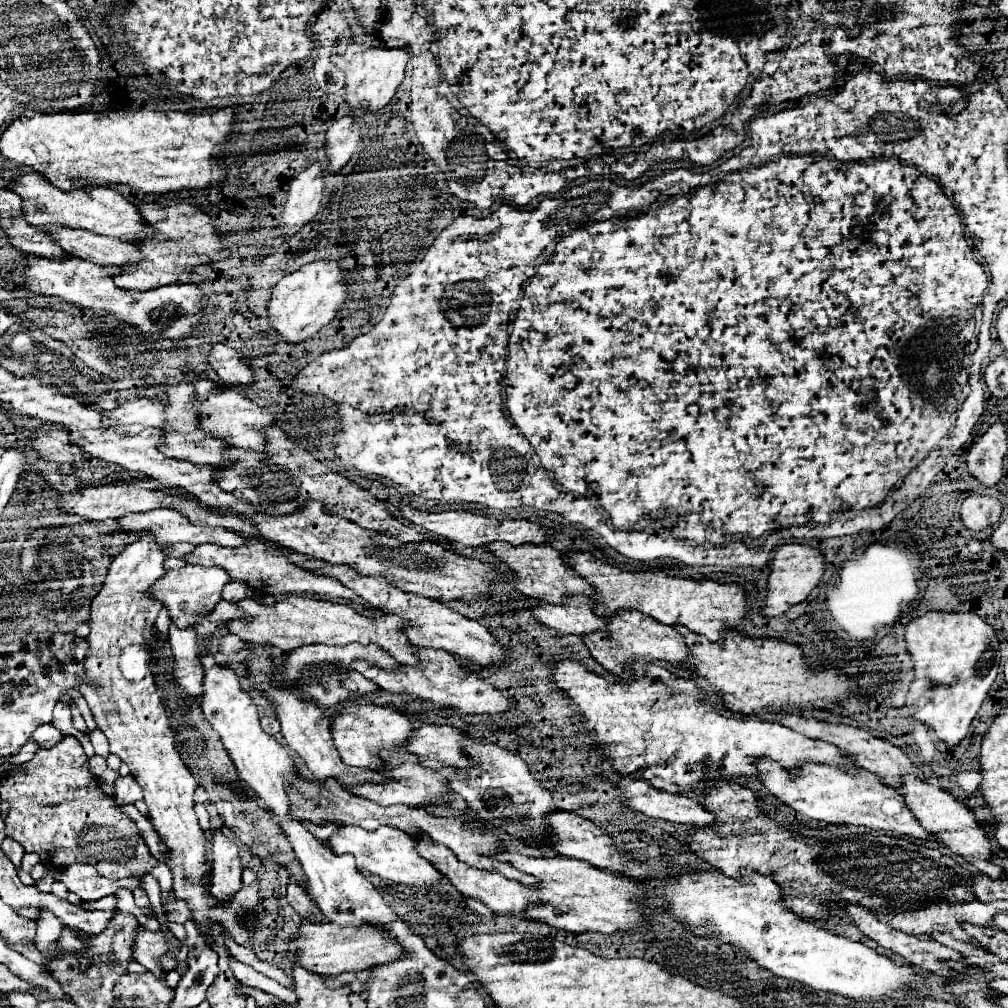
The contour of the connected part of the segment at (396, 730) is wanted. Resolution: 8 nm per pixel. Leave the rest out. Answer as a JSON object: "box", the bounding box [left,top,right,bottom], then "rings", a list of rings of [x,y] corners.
{"box":[331,704,415,770],"rings":[[[373,704],[345,706],[331,718],[331,738],[335,742],[335,748],[341,760],[347,766],[359,766],[359,768],[369,768],[369,770],[377,770],[383,764],[381,758],[377,756],[381,750],[403,748],[413,728],[415,726],[409,722],[405,714],[385,708],[385,706],[373,706]]]}

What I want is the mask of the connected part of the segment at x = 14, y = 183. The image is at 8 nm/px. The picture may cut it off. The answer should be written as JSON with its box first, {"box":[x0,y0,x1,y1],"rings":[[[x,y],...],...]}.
{"box":[7,172,147,240],"rings":[[[37,172],[21,174],[17,180],[11,180],[7,188],[23,198],[23,214],[27,222],[33,226],[61,224],[61,226],[83,228],[95,234],[121,238],[121,240],[137,238],[139,234],[147,230],[147,226],[141,222],[137,214],[137,208],[113,188],[73,184],[71,190],[59,190],[57,186],[49,184],[43,176],[39,176]]]}

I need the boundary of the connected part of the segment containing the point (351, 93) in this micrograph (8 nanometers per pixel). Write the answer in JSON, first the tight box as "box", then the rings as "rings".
{"box":[335,42,409,112],"rings":[[[351,42],[347,46],[347,52],[335,58],[335,66],[345,72],[345,104],[351,110],[363,110],[363,112],[377,112],[385,108],[403,80],[407,60],[409,52],[405,48],[393,48],[393,50],[365,48],[357,42]]]}

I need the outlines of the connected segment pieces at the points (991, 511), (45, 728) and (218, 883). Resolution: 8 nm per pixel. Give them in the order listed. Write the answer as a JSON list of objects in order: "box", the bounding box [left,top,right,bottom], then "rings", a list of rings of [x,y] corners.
[{"box":[961,492,1003,532],"rings":[[[971,492],[961,506],[961,522],[965,524],[967,530],[981,532],[989,526],[995,526],[1001,518],[1001,512],[1003,508],[997,498],[991,498],[991,496],[981,498]]]},{"box":[31,724,63,748],"rings":[[[43,724],[37,728],[35,734],[31,734],[31,740],[39,746],[39,748],[49,748],[49,746],[55,746],[59,742],[59,738],[63,738],[63,734],[53,728],[51,724]]]},{"box":[211,830,241,904],"rings":[[[221,830],[213,836],[213,878],[211,878],[211,894],[219,898],[219,902],[227,904],[241,890],[241,862],[237,856],[237,846],[233,840],[221,834]]]}]

